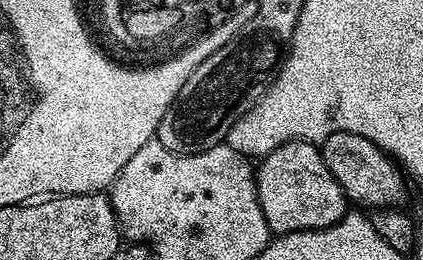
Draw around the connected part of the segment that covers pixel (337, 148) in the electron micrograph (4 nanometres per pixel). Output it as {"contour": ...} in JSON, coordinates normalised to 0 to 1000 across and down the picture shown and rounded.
{"contour":[[[792,508],[764,538],[761,581],[780,669],[790,669],[799,715],[809,715],[813,750],[835,788],[861,808],[953,788],[957,665],[946,635],[884,546],[846,515]]]}

